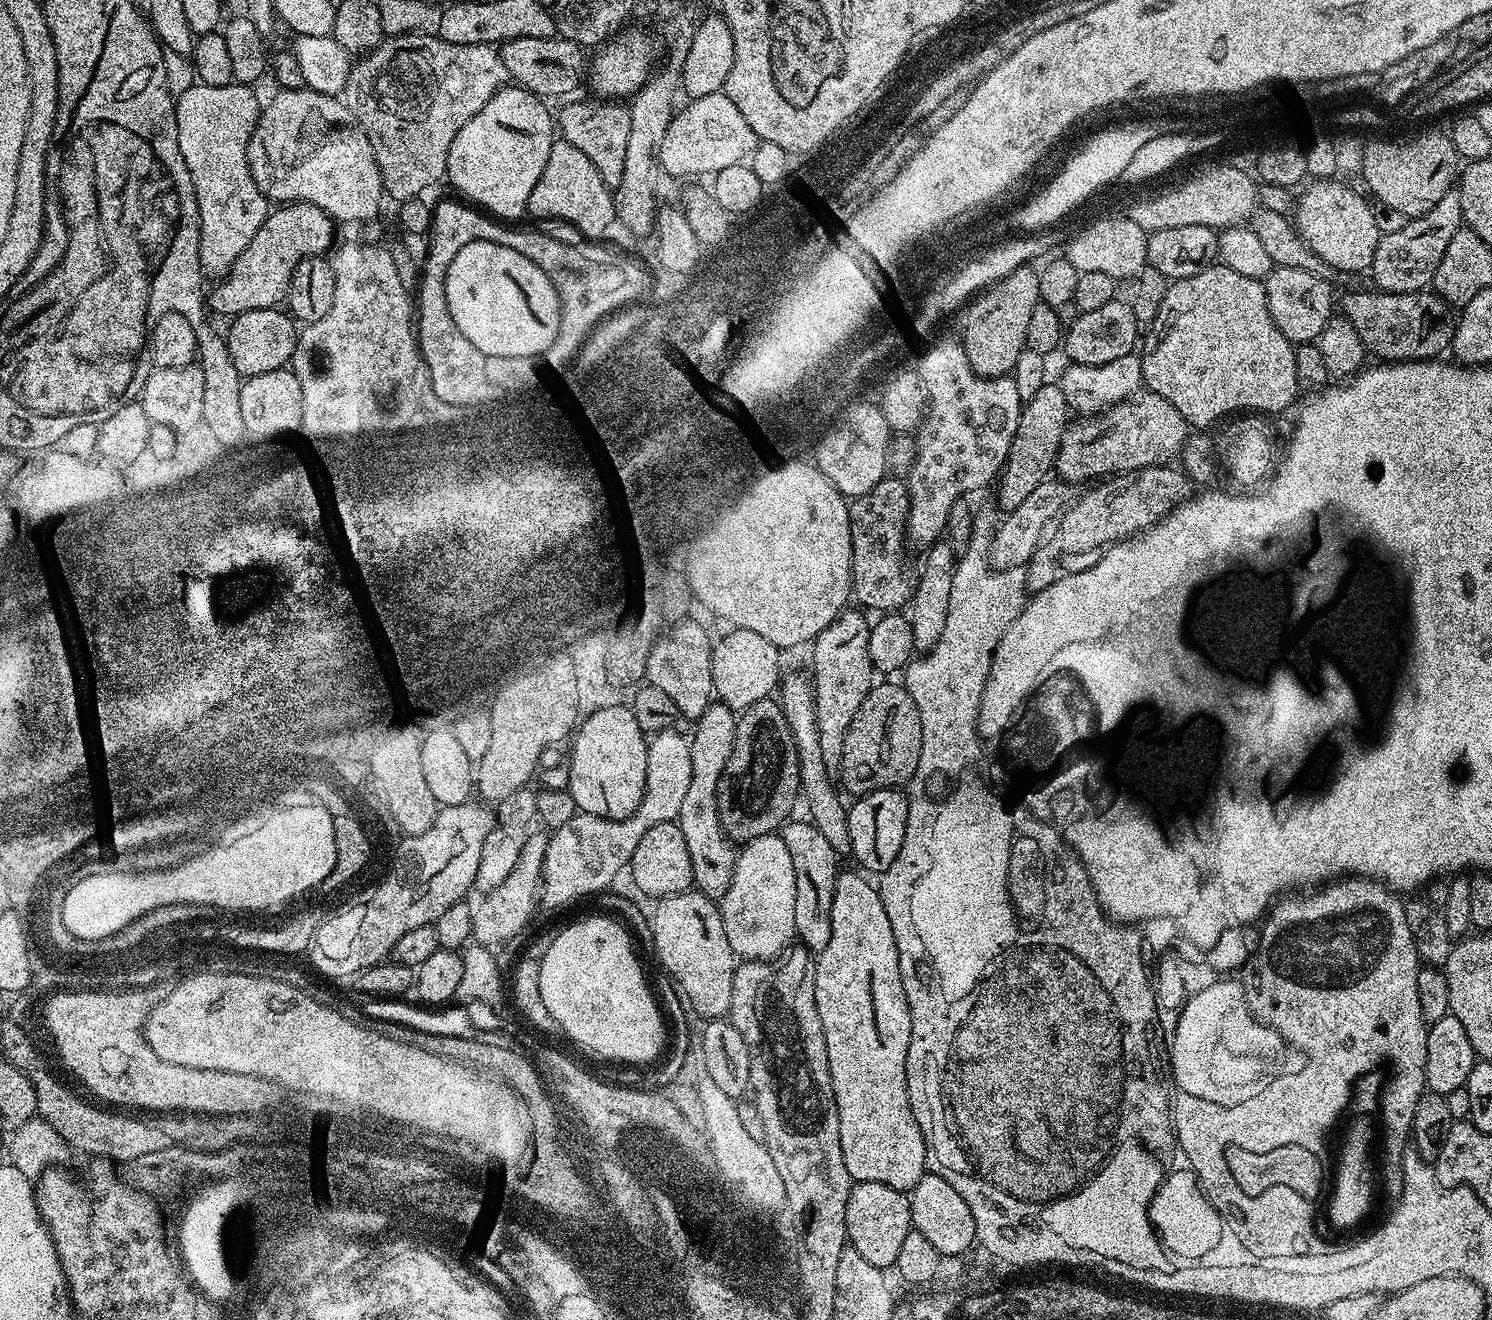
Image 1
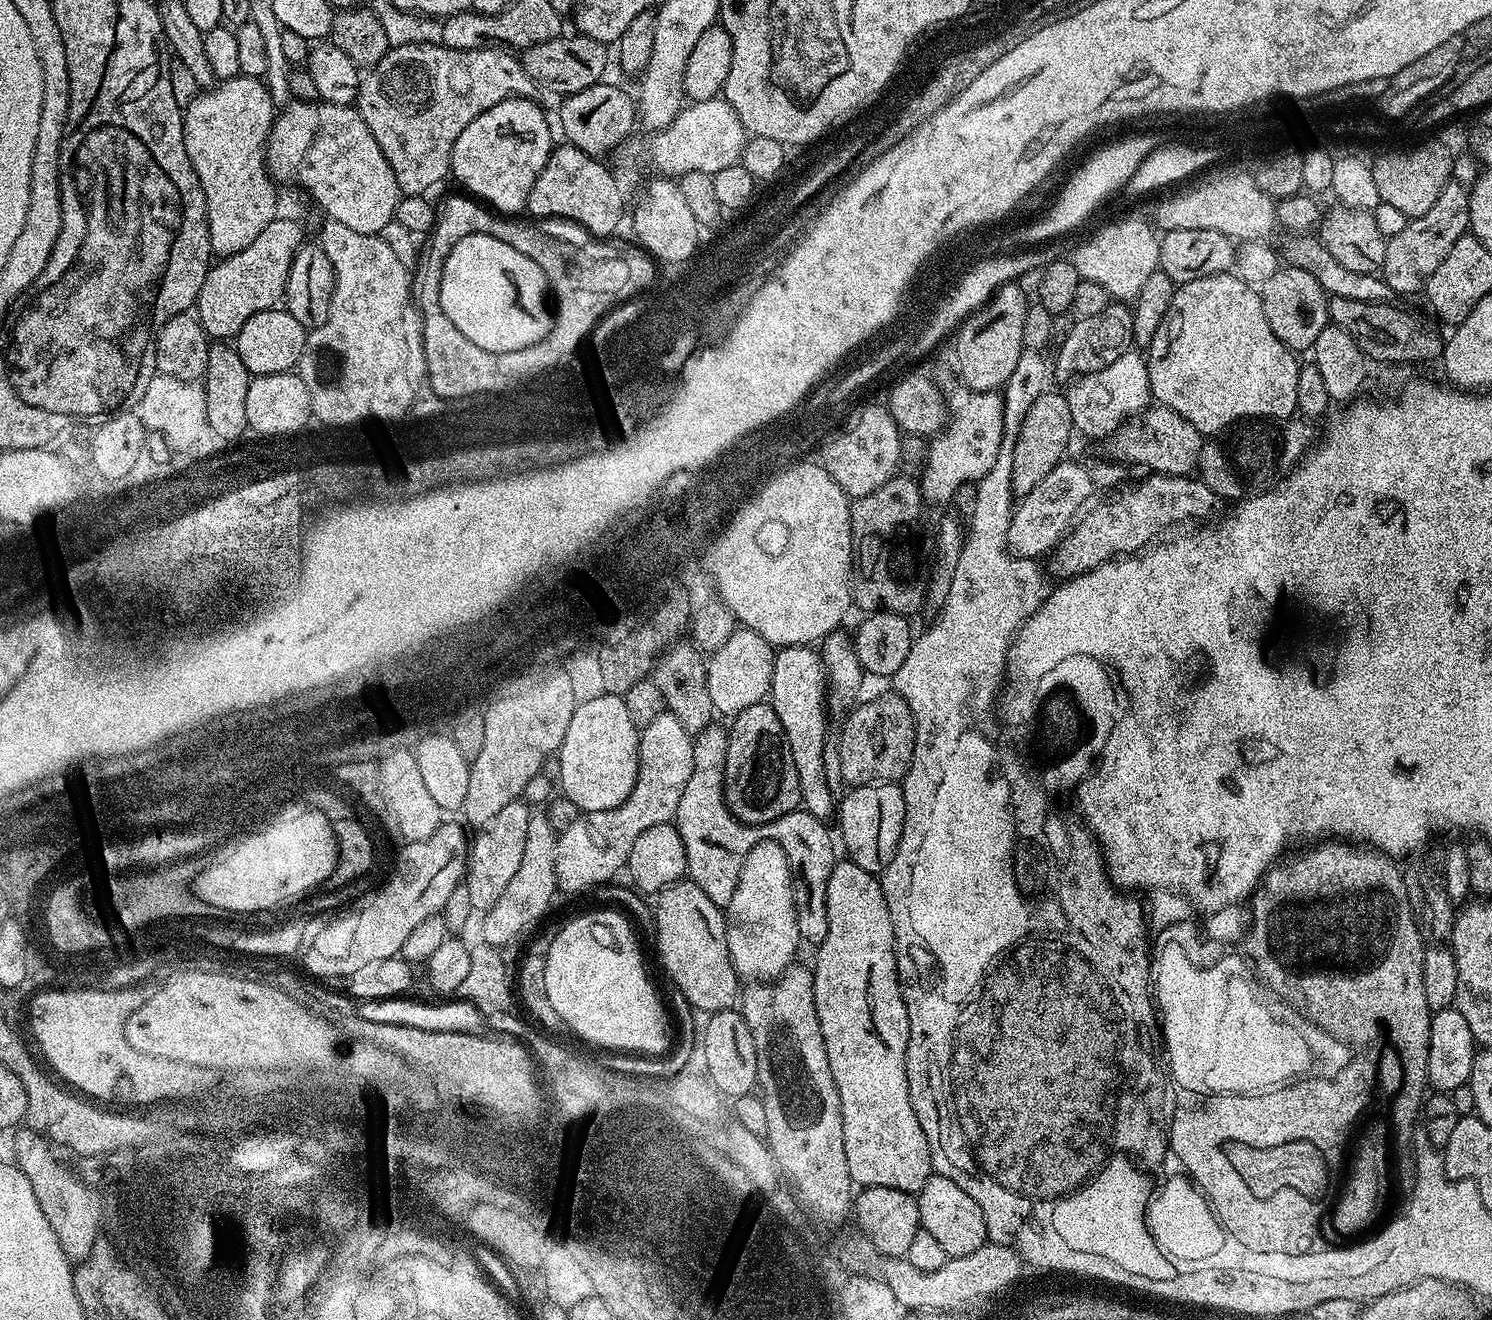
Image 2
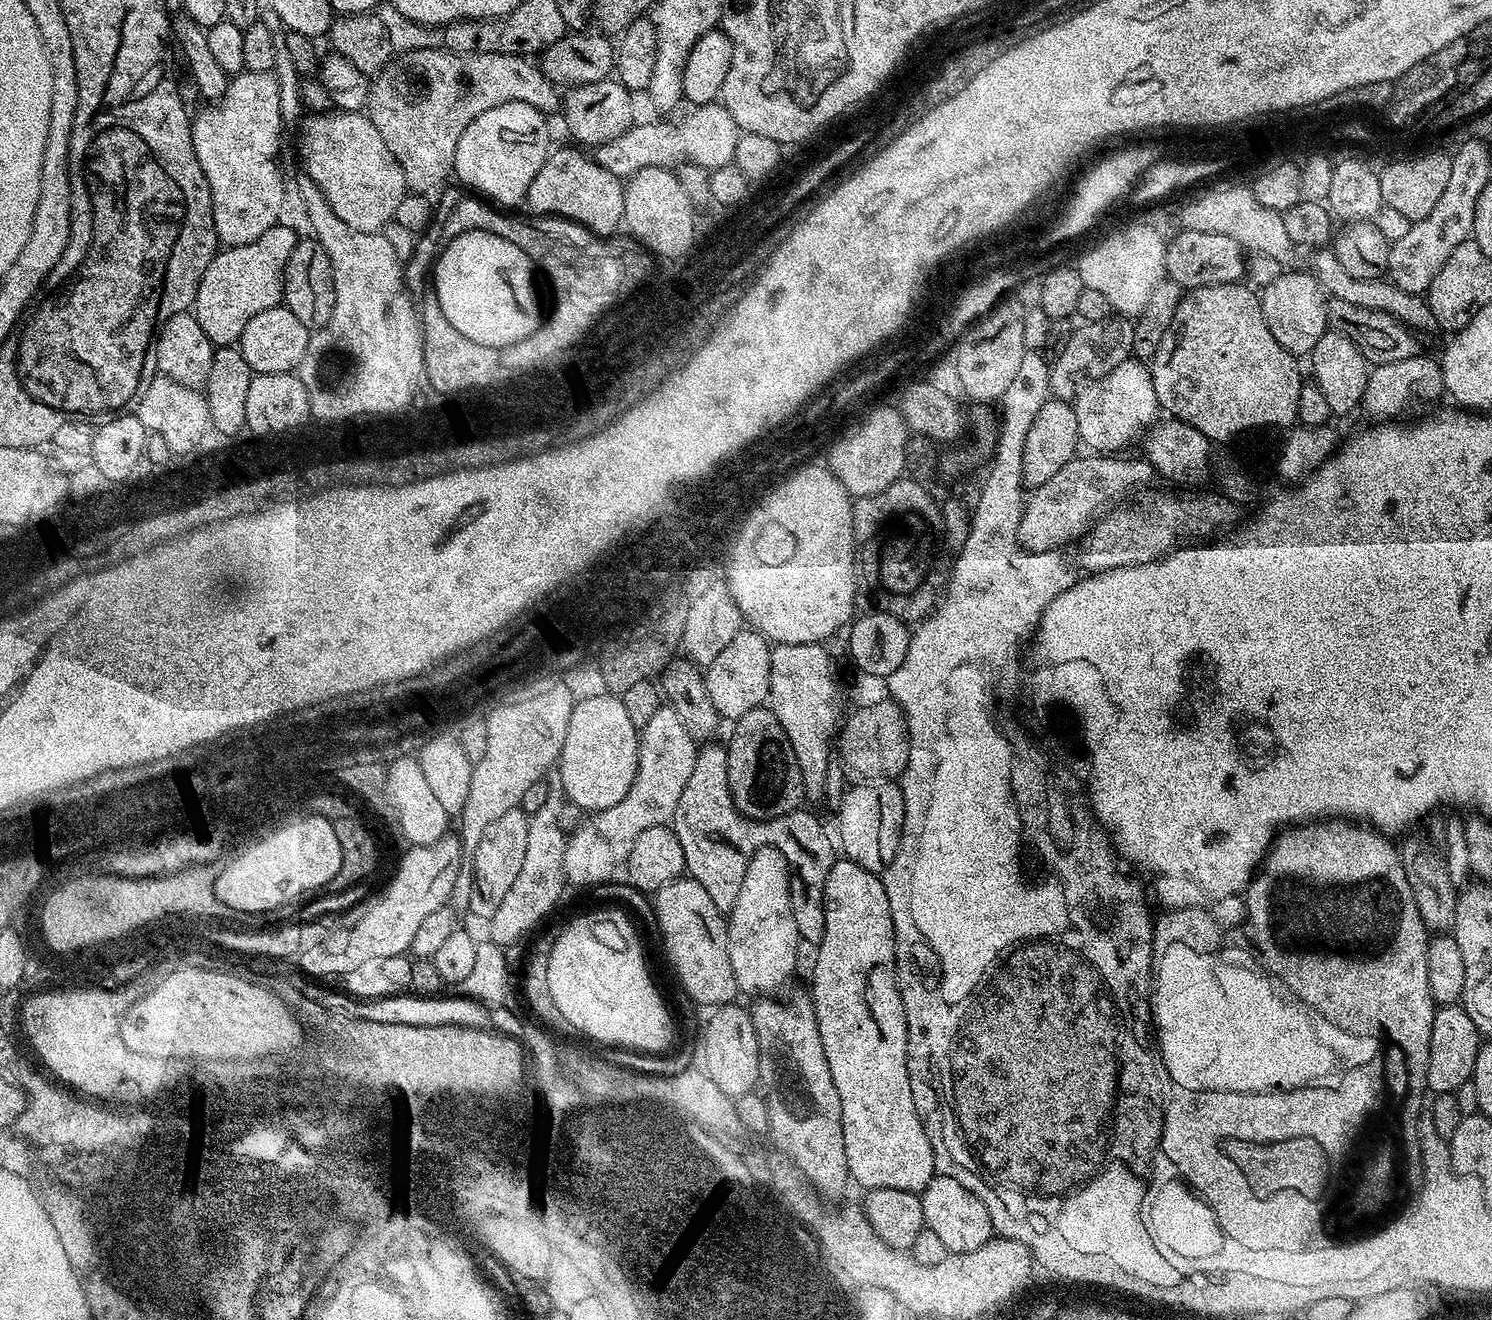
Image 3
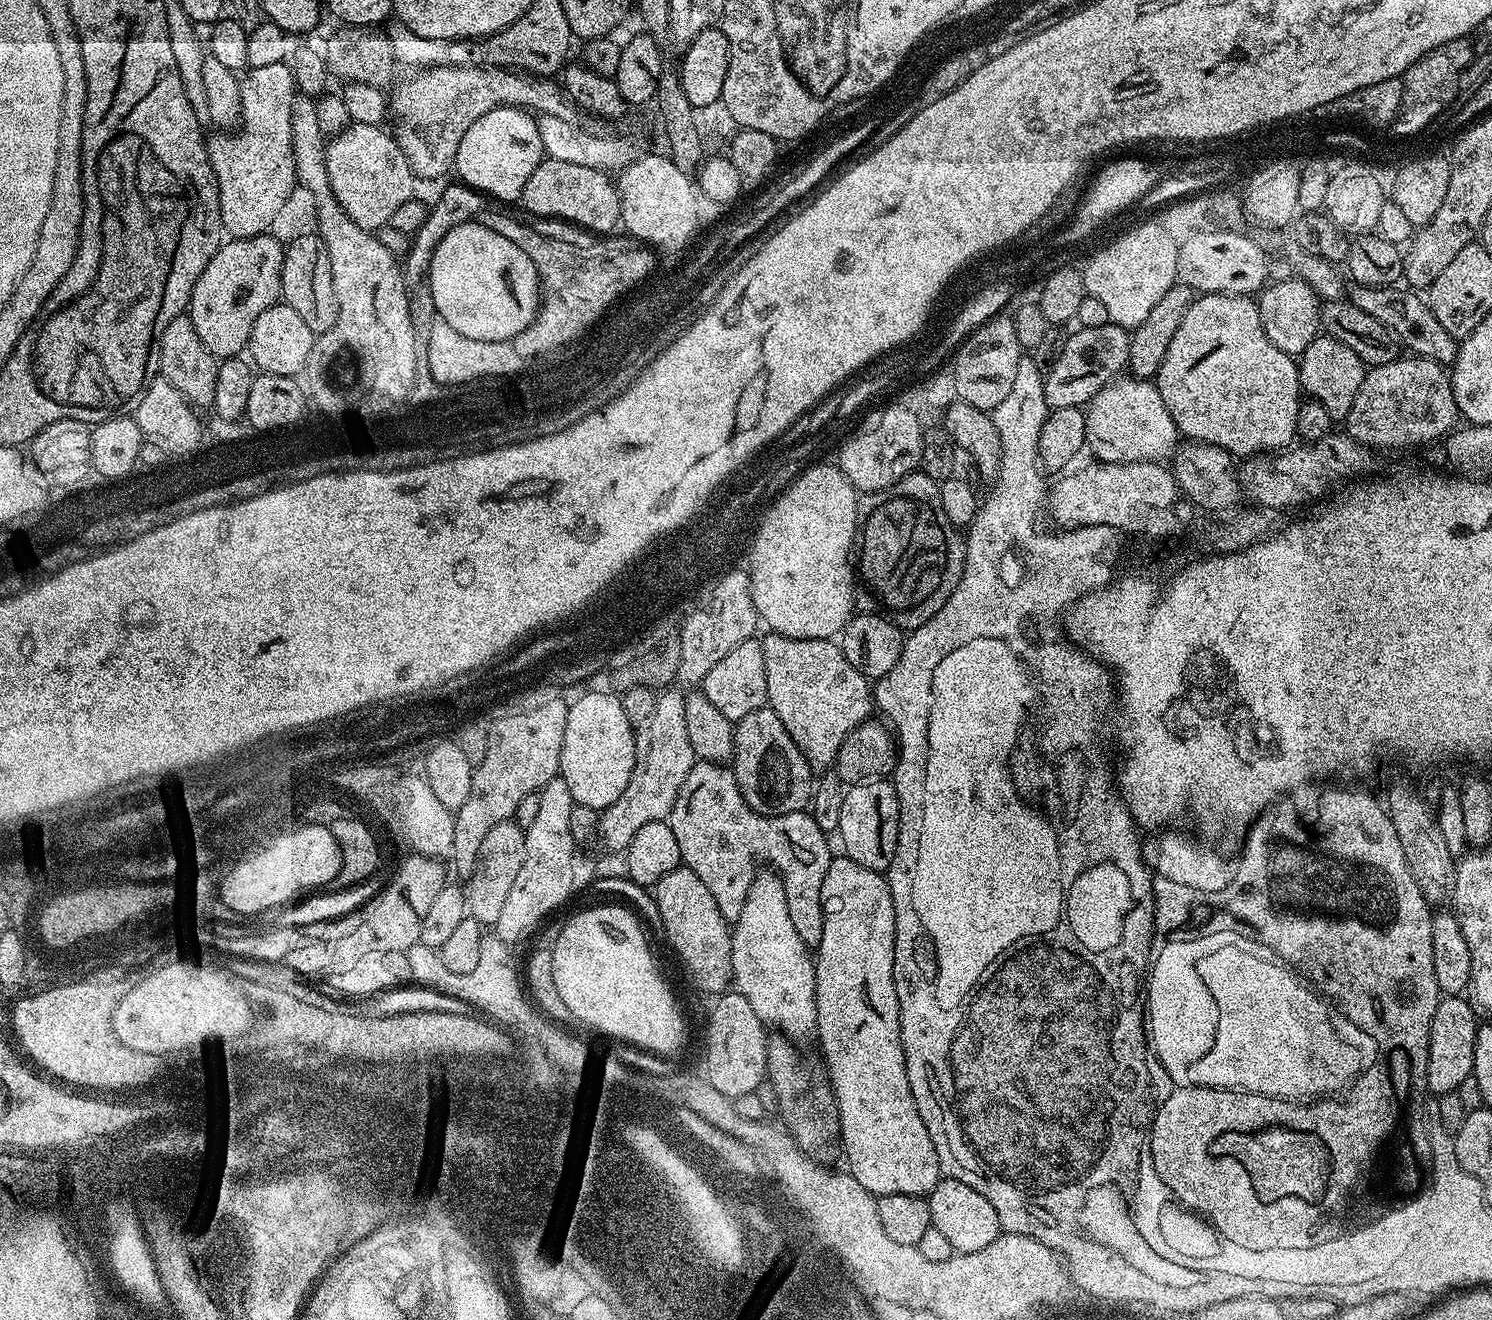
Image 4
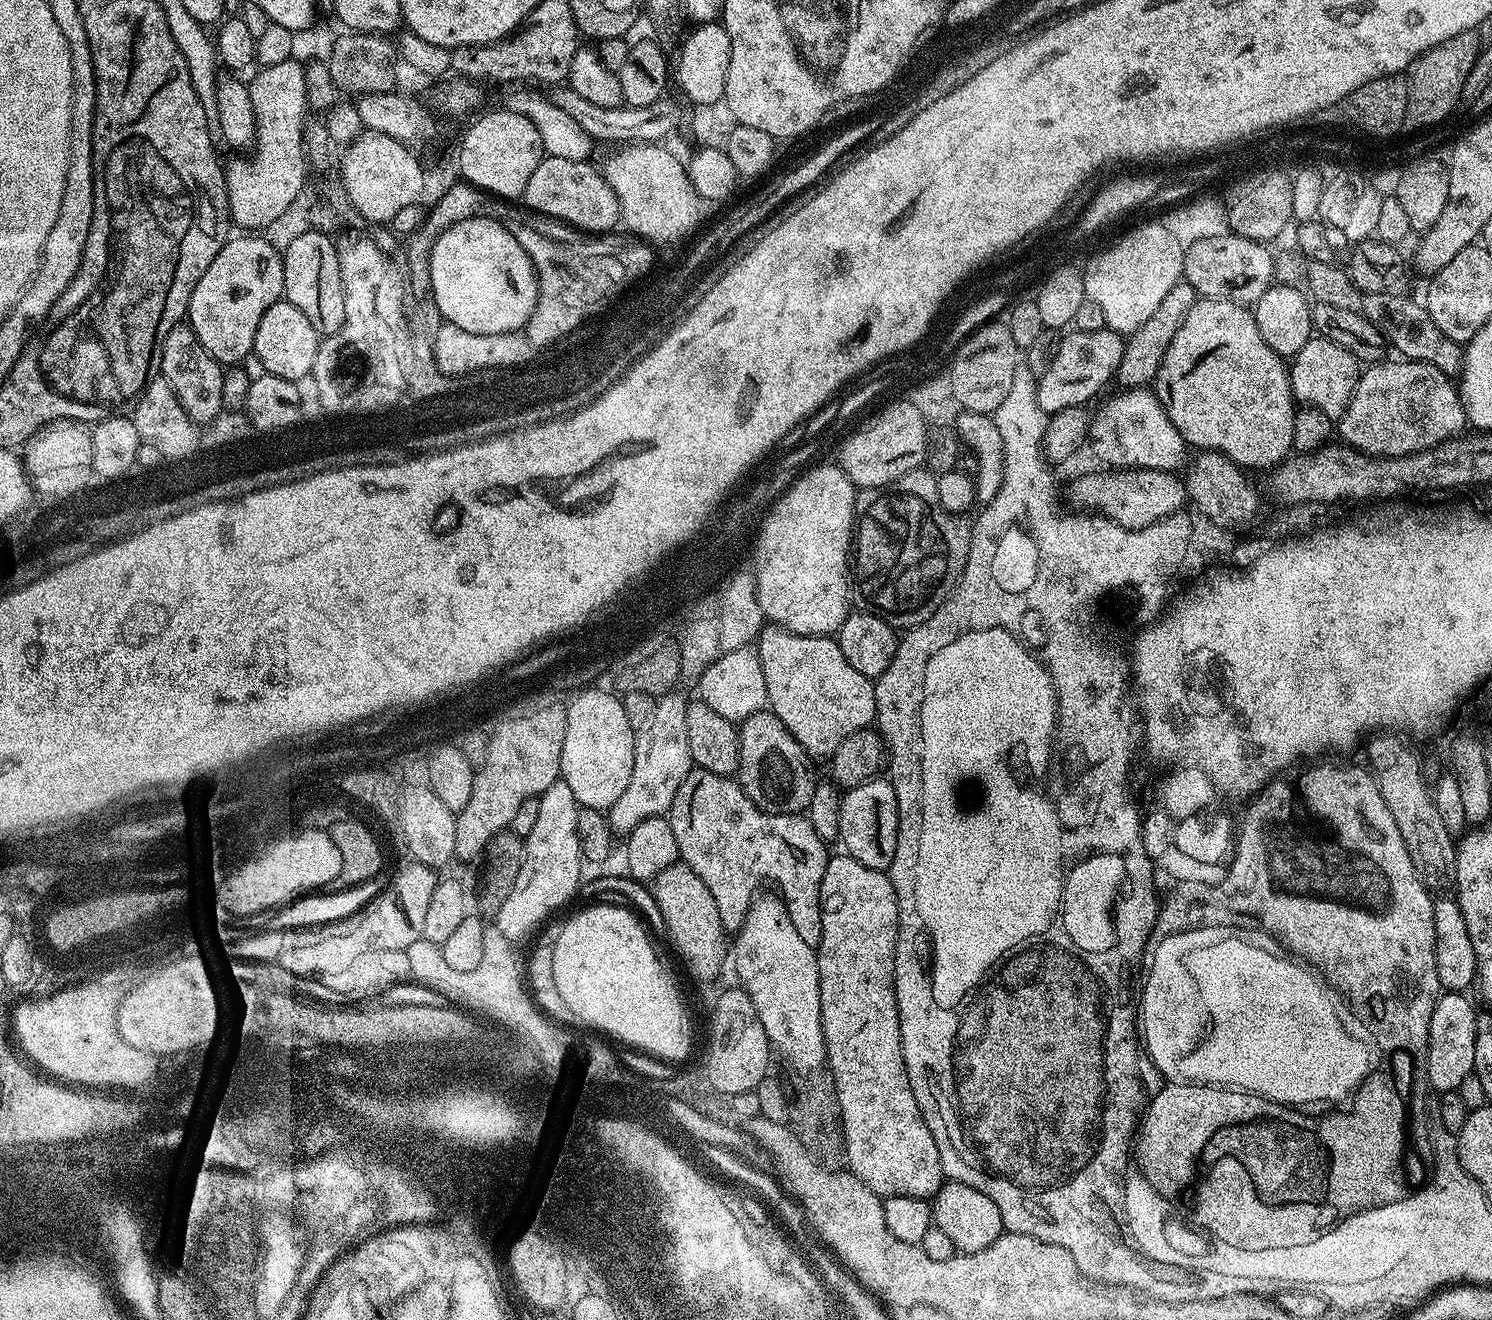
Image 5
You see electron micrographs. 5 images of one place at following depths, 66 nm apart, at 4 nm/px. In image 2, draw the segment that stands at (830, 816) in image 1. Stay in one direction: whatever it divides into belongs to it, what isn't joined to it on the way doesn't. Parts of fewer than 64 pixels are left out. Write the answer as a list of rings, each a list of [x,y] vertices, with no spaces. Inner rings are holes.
[[[784,646],[776,652],[774,678],[770,703],[782,730],[786,730],[786,742],[790,742],[790,754],[794,754],[794,770],[798,770],[798,786],[803,811],[827,821],[828,815],[838,808],[837,797],[832,795],[826,782],[826,766],[822,766],[824,740],[824,712],[826,713],[826,673],[822,656],[812,646]]]

